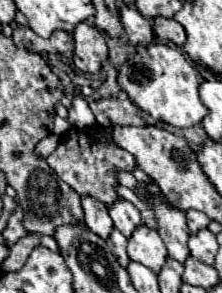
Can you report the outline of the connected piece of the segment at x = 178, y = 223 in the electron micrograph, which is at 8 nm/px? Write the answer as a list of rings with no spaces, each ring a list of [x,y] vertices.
[[[158,202],[152,204],[152,210],[156,212],[156,220],[158,220],[158,234],[164,240],[170,256],[174,260],[178,260],[180,264],[184,264],[184,260],[190,256],[188,250],[188,226],[186,226],[186,216],[182,210],[168,206],[166,202]]]

